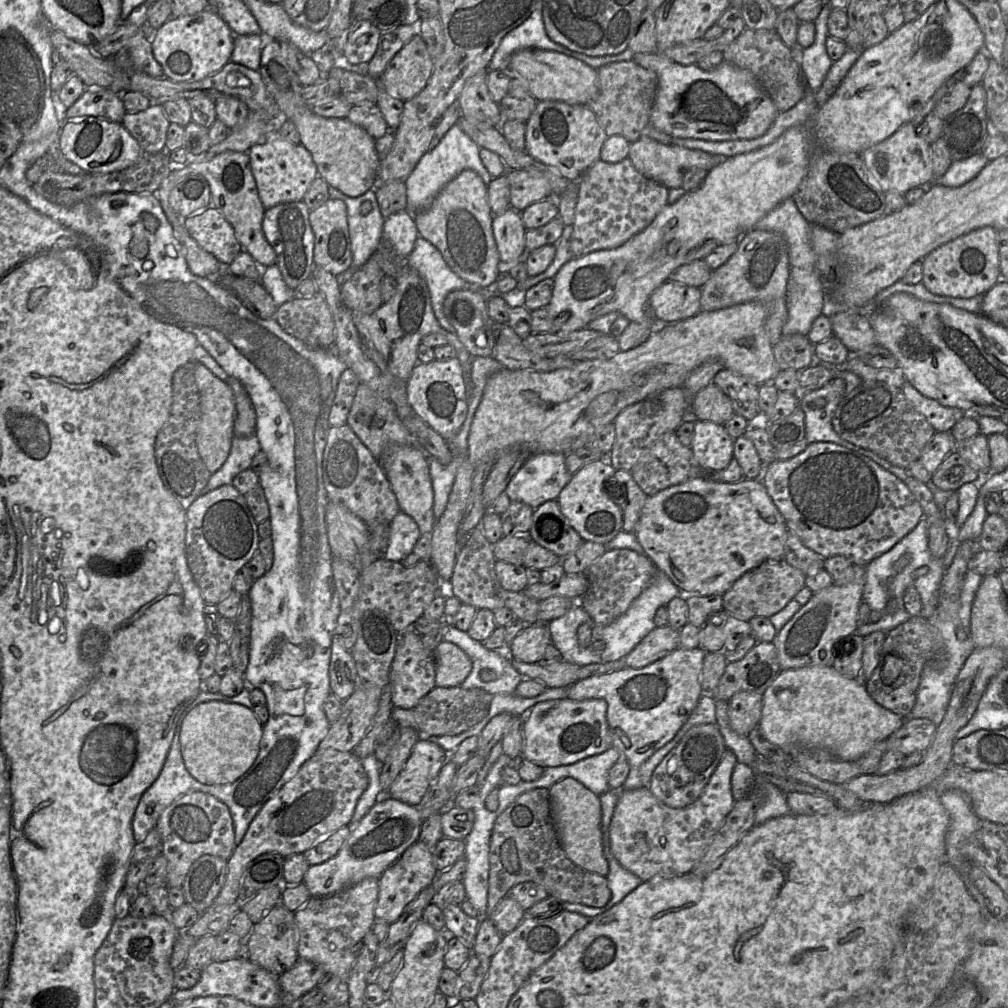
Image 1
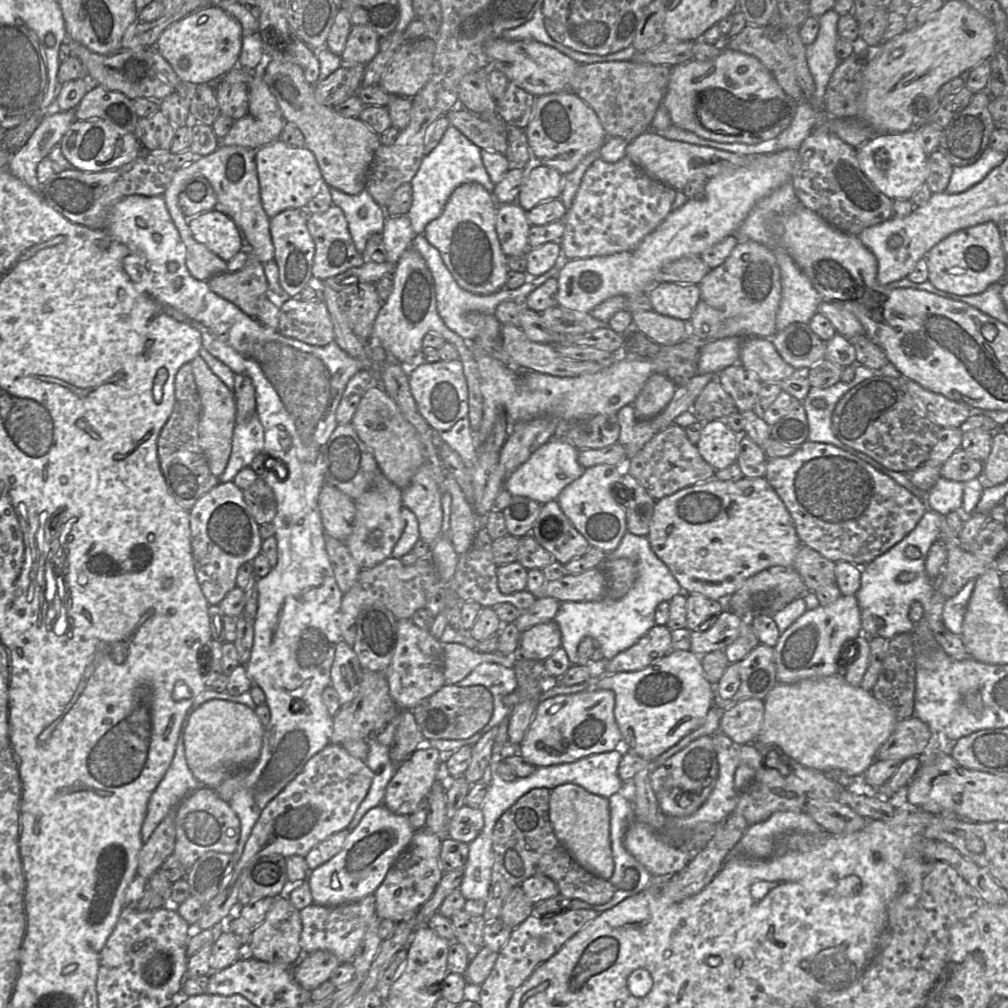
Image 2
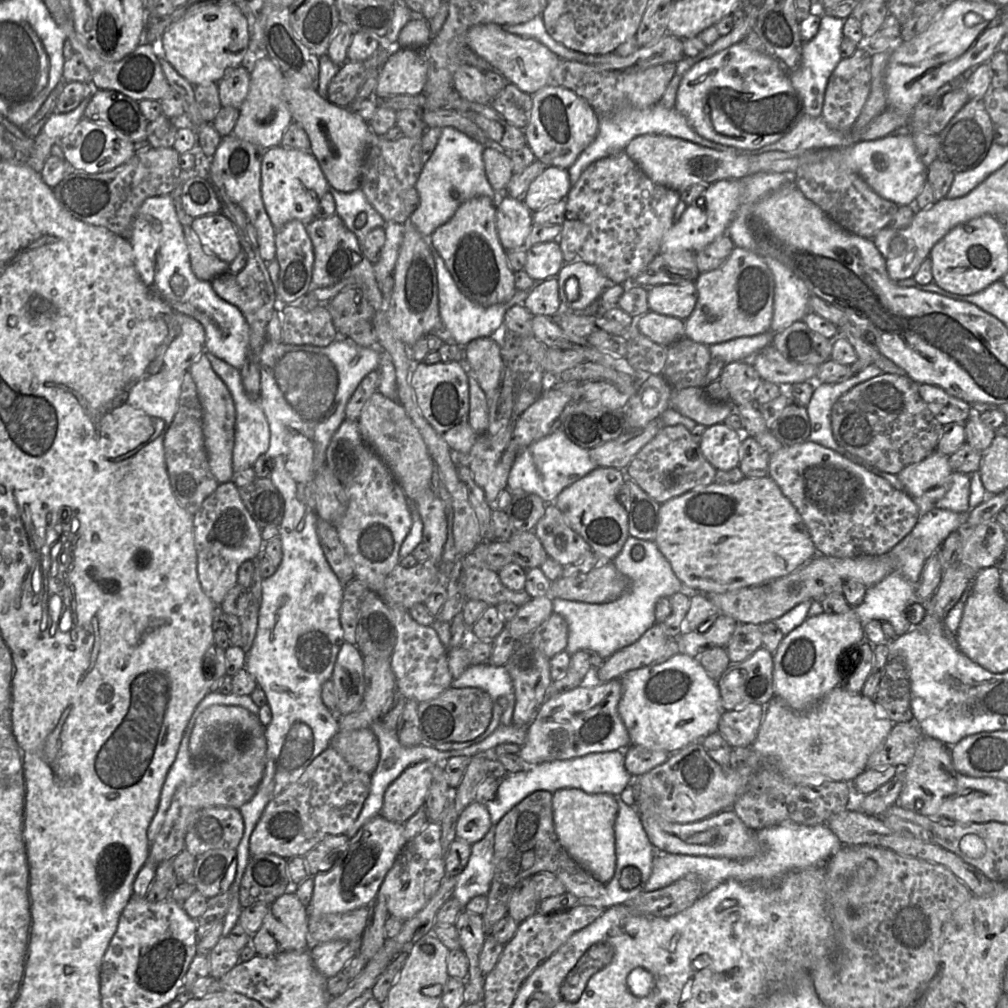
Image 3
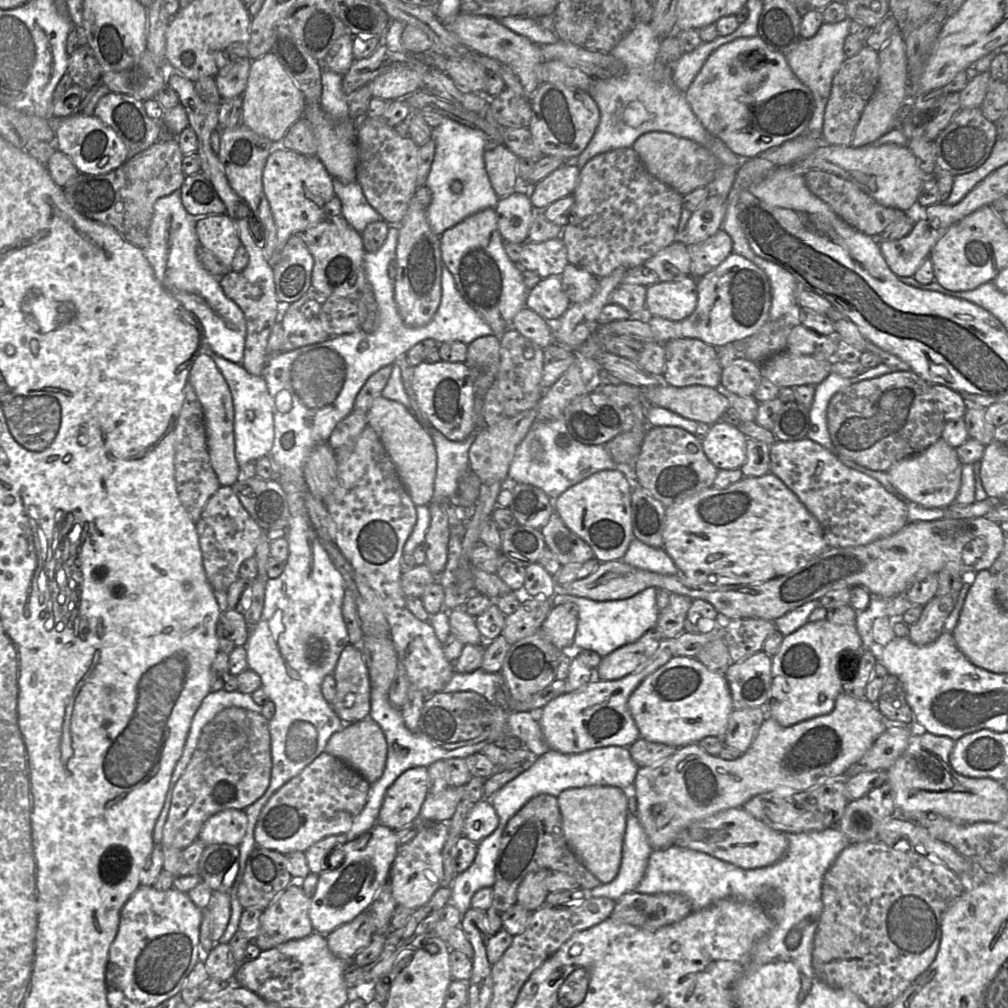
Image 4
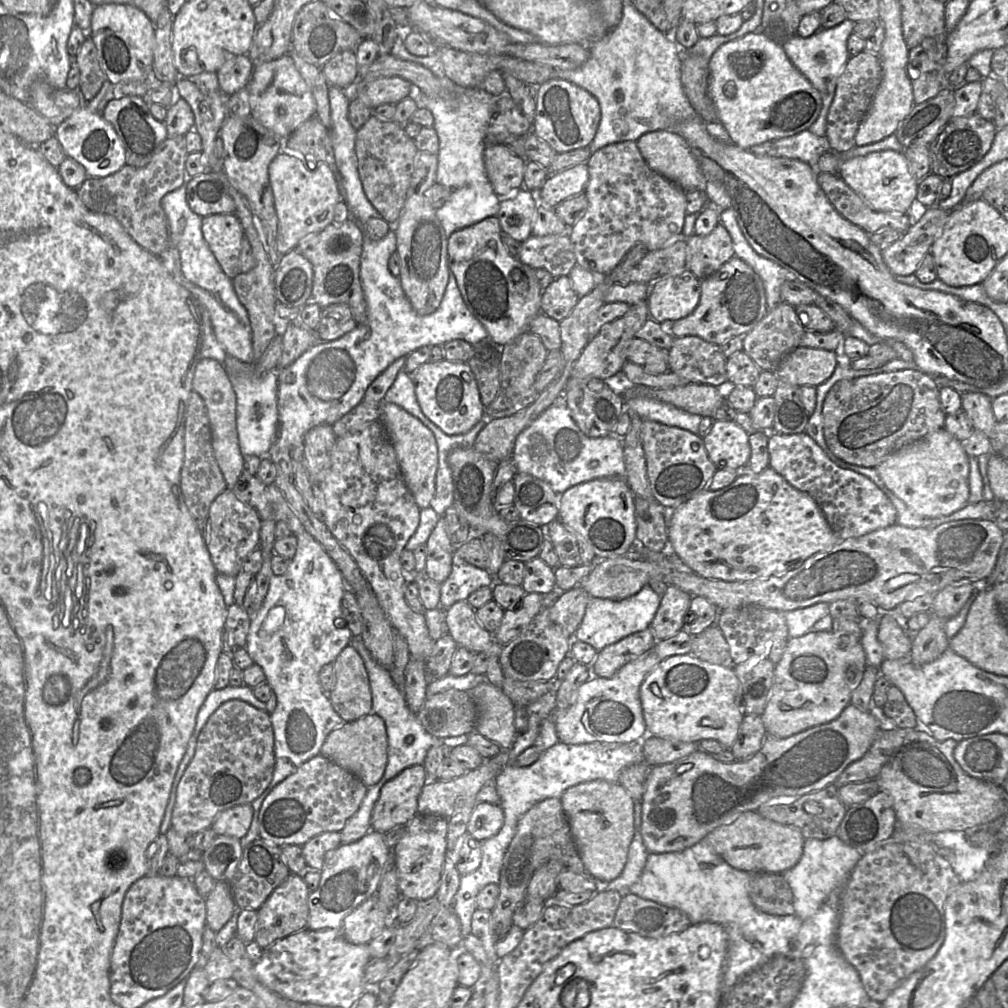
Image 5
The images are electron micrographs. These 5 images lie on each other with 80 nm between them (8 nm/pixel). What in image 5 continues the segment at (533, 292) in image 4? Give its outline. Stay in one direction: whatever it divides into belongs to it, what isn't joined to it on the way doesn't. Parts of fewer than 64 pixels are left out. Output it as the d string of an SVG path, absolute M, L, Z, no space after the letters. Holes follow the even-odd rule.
M569 276L554 278L542 292L541 312L560 322L571 313L579 299Z

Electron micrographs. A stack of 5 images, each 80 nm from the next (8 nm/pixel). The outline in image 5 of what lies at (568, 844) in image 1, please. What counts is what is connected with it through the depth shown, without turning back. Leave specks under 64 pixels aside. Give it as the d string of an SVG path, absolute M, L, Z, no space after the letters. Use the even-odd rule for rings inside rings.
M594 780L564 791L560 797L571 835L588 873L603 881L615 879L623 870L634 836L634 801L618 782Z

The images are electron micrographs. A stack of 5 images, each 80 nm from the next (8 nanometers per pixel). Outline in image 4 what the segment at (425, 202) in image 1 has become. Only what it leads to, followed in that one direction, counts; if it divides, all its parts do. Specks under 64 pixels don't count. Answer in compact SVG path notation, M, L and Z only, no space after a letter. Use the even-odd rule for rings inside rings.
M444 117L440 125L433 129L435 154L425 186L432 192L432 199L426 208L426 216L432 231L440 236L445 230L455 226L468 216L486 208L496 207L500 197L495 193L484 163L487 140L481 130L475 130ZM459 181L462 191L455 194L451 184Z

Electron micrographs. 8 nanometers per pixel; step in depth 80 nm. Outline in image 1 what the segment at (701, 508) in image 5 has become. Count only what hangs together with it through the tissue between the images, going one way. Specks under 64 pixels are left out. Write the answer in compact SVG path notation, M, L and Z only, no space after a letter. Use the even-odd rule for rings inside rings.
M696 478L683 484L669 487L649 496L642 509L638 524L634 534L644 550L644 554L653 562L656 568L666 574L670 580L680 589L684 595L710 596L714 594L723 595L732 585L746 572L758 567L765 561L783 560L785 556L785 543L788 535L788 528L784 517L777 509L776 505L769 496L765 485L760 479L743 478L737 483L726 483L721 480L711 478Z

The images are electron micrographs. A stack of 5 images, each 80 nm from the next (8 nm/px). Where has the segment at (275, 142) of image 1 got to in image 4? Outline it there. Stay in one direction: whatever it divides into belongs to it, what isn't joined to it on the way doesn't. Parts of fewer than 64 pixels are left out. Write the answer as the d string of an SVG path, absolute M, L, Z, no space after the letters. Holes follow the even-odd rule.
M276 149L267 158L262 175L263 190L276 224L276 253L281 253L289 238L303 234L324 219L324 206L335 196L333 178L316 156Z

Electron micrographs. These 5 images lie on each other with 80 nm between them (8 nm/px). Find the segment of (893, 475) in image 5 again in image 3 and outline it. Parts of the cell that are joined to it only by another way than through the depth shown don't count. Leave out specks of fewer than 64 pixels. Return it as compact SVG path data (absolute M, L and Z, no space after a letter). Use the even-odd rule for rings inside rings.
M934 451L924 460L905 467L897 477L908 489L912 499L935 503L950 487L952 469L948 459L948 456Z

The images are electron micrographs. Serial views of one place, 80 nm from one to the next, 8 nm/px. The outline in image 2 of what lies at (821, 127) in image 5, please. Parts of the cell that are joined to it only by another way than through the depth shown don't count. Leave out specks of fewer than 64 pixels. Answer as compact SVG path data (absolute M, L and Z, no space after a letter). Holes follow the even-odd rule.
M833 9L823 13L819 17L817 37L805 49L808 69L815 84L814 102L822 107L827 85L840 62L835 53L839 17Z

